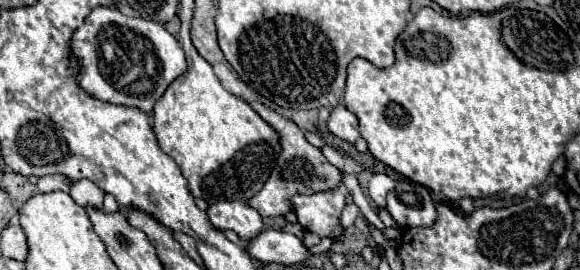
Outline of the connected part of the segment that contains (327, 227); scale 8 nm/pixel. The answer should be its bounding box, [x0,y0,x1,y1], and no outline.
[292,184,346,238]

